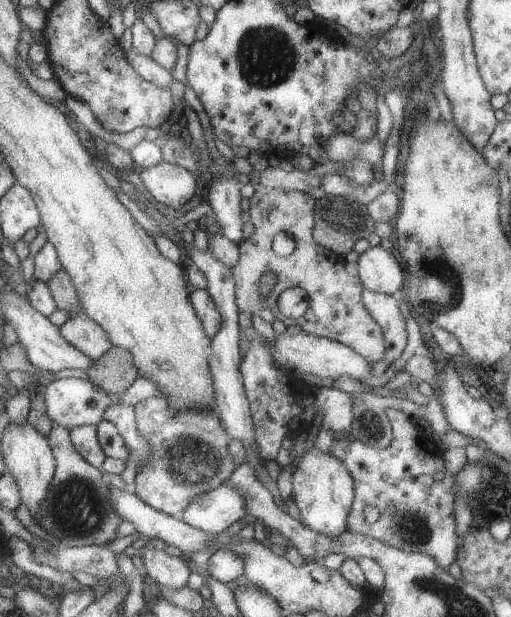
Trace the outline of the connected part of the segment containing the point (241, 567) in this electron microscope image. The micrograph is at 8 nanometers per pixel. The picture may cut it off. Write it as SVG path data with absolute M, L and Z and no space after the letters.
M223 548L213 552L207 561L207 568L216 579L227 583L246 573L246 560L245 555Z

